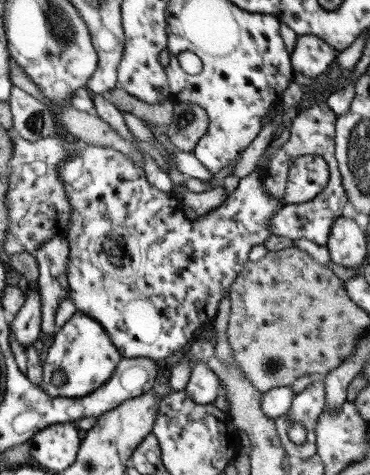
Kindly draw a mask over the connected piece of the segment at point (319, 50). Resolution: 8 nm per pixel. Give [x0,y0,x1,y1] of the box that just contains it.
[290,35,338,78]

